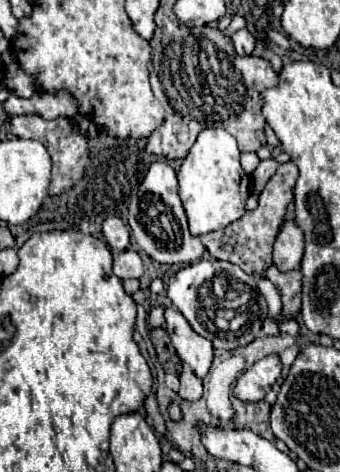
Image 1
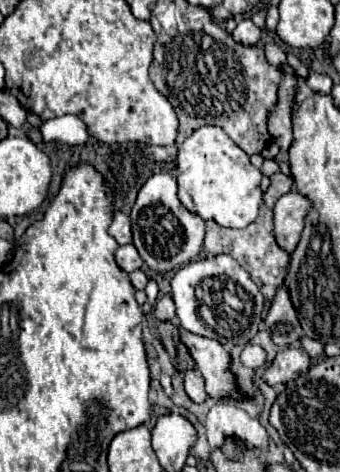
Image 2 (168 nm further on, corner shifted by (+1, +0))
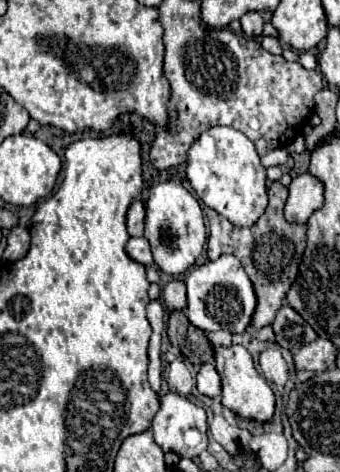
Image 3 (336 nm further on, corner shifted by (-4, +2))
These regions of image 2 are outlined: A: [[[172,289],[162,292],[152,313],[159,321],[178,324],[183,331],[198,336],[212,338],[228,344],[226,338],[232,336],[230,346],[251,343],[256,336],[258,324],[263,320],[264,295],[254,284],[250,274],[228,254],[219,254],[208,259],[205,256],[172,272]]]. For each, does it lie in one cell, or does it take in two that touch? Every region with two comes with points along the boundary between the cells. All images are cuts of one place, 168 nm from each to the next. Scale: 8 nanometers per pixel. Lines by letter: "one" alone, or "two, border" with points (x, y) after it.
A: two, border (169, 290), (170, 297), (175, 305), (178, 323)

